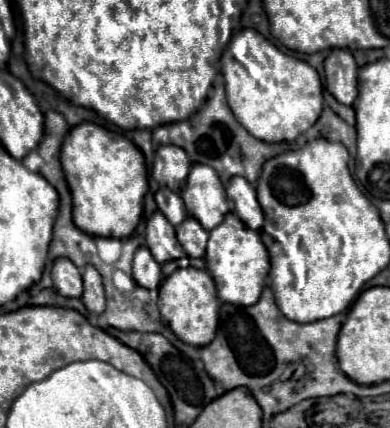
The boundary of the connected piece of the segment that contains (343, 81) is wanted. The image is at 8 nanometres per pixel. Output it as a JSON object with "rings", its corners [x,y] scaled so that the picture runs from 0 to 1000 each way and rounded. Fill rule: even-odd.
{"rings":[[[846,117],[831,140],[836,210],[887,248],[903,248],[918,224],[918,178],[913,145],[892,117]]]}

